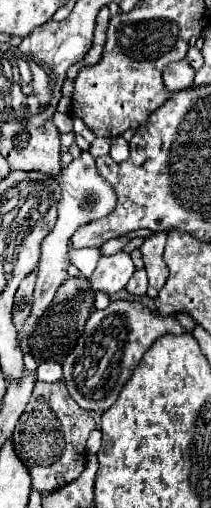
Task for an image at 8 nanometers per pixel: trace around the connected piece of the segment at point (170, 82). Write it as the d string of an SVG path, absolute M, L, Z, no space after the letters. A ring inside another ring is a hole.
M178 60L166 66L162 78L164 78L164 86L168 92L178 92L178 90L186 90L192 86L194 70L188 64L188 60Z

